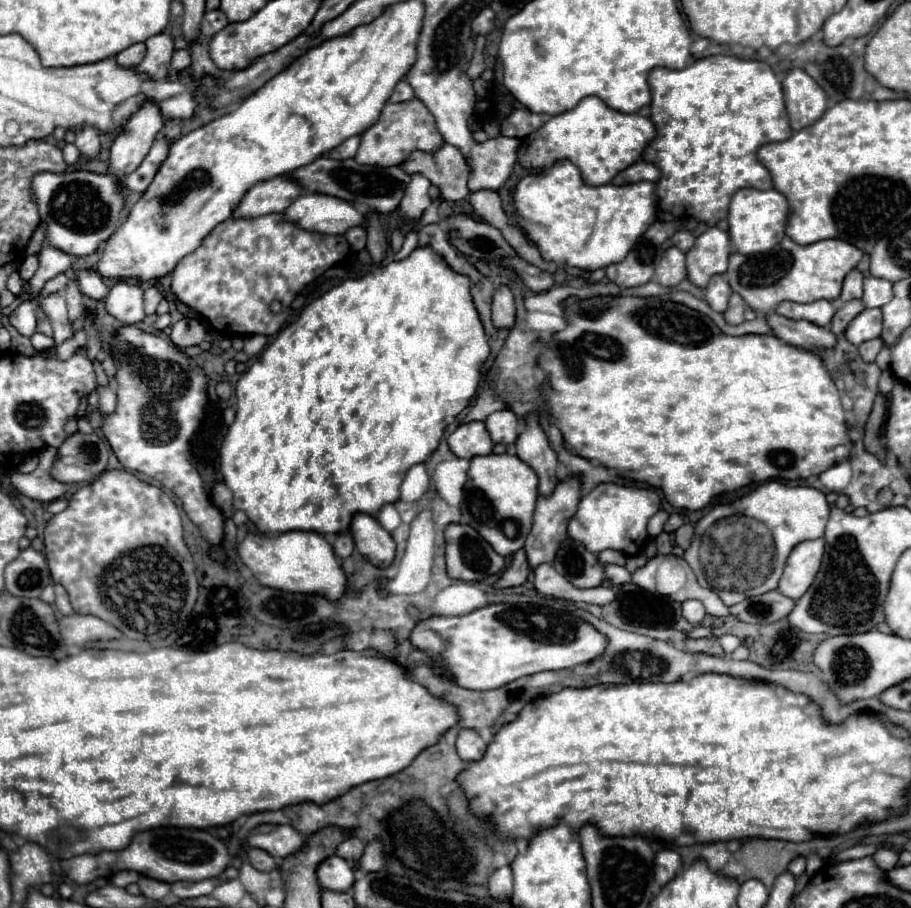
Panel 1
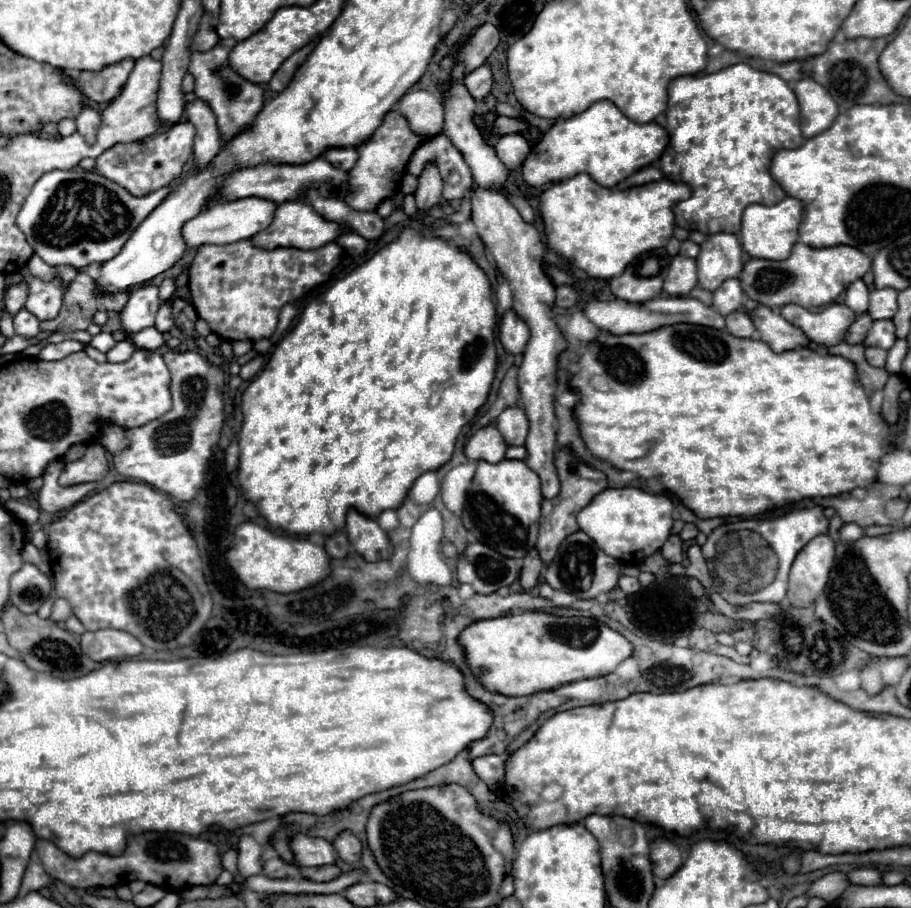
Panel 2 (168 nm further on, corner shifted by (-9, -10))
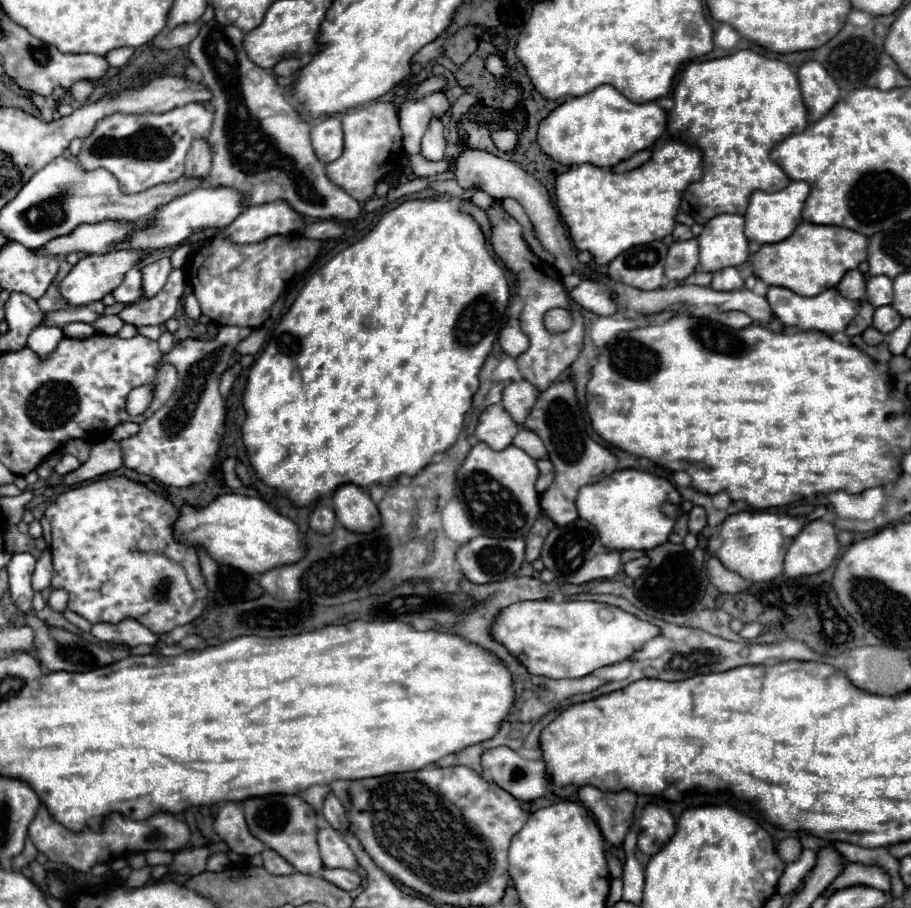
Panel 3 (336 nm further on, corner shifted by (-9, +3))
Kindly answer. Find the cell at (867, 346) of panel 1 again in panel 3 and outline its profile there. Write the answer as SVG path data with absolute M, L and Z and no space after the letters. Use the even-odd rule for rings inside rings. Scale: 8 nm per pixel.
M868 327L868 329L862 333L862 339L864 339L868 345L878 345L878 343L886 341L886 335L880 333L880 331L874 329L874 327Z

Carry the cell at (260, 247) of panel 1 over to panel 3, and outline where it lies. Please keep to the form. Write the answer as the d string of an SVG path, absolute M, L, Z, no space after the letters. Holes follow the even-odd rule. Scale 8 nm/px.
M216 235L194 255L194 265L190 265L188 281L192 283L202 313L208 315L212 321L220 325L256 329L270 317L270 309L278 295L284 291L286 283L296 273L308 269L314 263L318 251L320 241L312 241L306 237L292 239L276 235L254 245L236 245ZM306 251L308 255L304 257Z

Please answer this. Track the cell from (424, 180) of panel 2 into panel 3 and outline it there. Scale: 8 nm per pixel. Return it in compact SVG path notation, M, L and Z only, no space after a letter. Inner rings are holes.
M432 117L426 135L422 139L422 155L430 161L440 161L444 157L444 149L446 149L446 141L444 141L442 119Z

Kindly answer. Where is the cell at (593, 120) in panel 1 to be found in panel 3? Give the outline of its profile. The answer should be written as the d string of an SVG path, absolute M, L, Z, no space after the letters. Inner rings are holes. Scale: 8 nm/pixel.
M600 85L594 91L558 105L538 127L538 145L562 165L592 163L596 167L614 167L642 149L652 149L666 129L666 111L656 103L632 103L612 85Z

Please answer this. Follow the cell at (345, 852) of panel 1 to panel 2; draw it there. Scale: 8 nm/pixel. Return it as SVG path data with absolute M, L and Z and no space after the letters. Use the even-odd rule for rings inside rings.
M342 832L338 838L336 838L336 844L334 844L340 860L348 862L348 864L354 864L360 860L360 854L362 854L362 844L360 840L352 834L352 832Z

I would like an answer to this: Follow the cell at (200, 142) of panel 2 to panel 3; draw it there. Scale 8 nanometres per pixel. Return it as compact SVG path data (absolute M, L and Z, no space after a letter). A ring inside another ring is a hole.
M198 139L198 141L192 145L192 149L188 151L184 175L186 175L186 177L192 177L192 179L202 179L202 181L204 181L204 179L208 177L210 165L212 165L210 147L208 147L206 141Z

